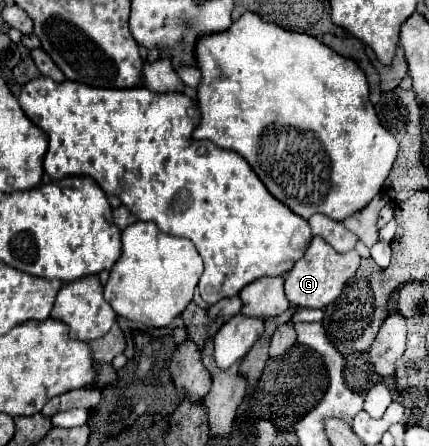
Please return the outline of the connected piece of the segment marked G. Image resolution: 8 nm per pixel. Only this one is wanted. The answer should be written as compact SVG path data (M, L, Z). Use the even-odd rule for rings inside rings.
M314 236L312 242L308 244L308 250L304 252L304 256L286 274L286 286L284 286L286 296L292 306L322 308L340 296L346 280L354 276L358 266L360 266L360 256L356 250L350 250L348 254L336 254L336 250L332 250L332 246L328 246L328 242Z

